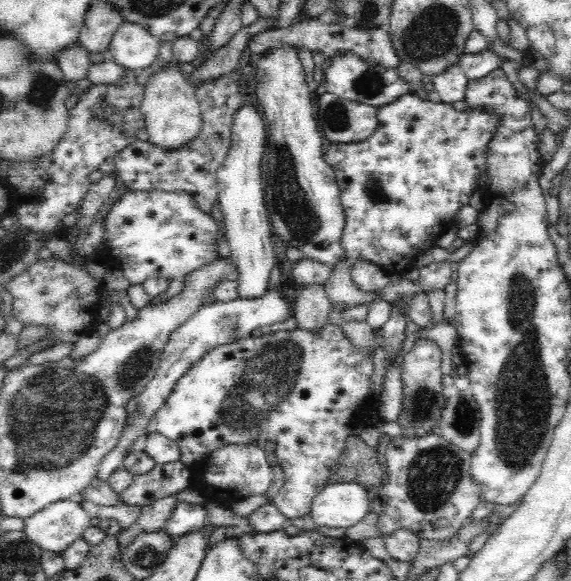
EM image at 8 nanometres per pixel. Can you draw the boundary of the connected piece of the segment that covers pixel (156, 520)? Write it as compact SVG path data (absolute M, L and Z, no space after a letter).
M167 496L143 507L141 519L129 531L117 534L117 541L121 545L121 550L139 532L163 532L165 520L167 520L169 512L173 510L173 506L177 504L176 502L175 497Z

